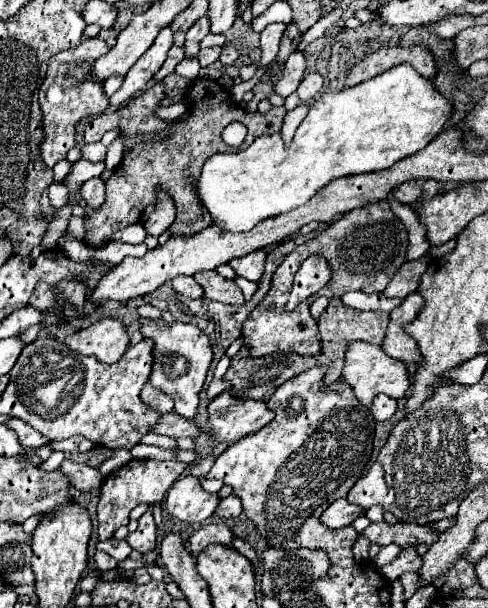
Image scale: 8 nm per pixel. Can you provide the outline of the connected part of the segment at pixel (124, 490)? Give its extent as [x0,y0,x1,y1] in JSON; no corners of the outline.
[98,461,188,541]

